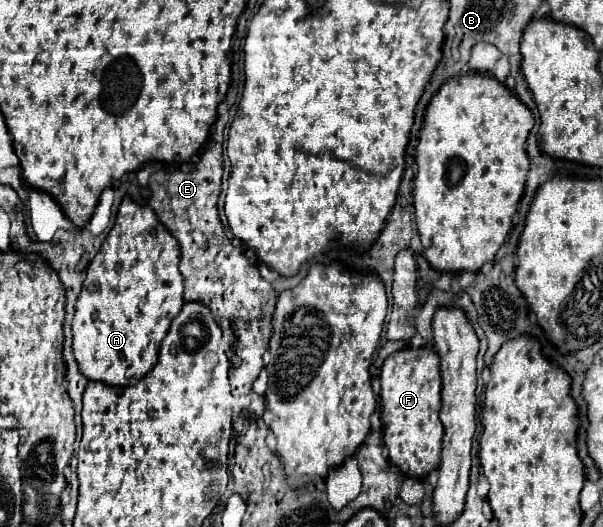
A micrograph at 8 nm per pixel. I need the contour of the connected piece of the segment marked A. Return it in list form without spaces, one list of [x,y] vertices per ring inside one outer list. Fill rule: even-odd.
[[[123,197],[119,213],[117,213],[117,221],[115,221],[113,229],[109,231],[107,239],[103,241],[99,253],[95,255],[95,259],[87,267],[87,277],[85,277],[85,283],[83,283],[83,291],[81,291],[81,295],[79,295],[77,303],[75,303],[75,317],[73,317],[73,327],[71,327],[73,329],[73,355],[77,359],[79,371],[89,381],[101,381],[101,383],[111,385],[111,387],[125,387],[129,383],[129,379],[143,379],[151,371],[151,367],[157,363],[159,347],[161,347],[163,337],[169,331],[171,319],[175,319],[179,315],[181,307],[183,307],[183,277],[181,277],[181,271],[179,271],[179,245],[165,231],[167,229],[157,221],[157,215],[149,207],[137,205],[135,201],[131,201],[131,197]]]

